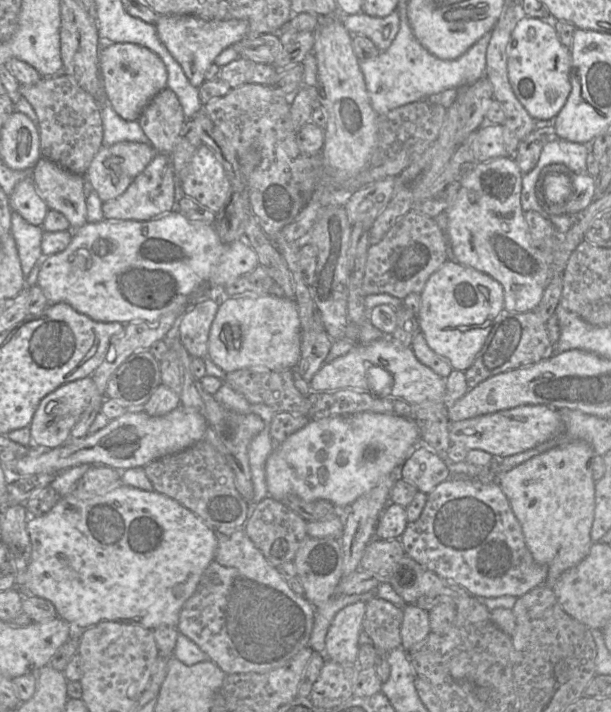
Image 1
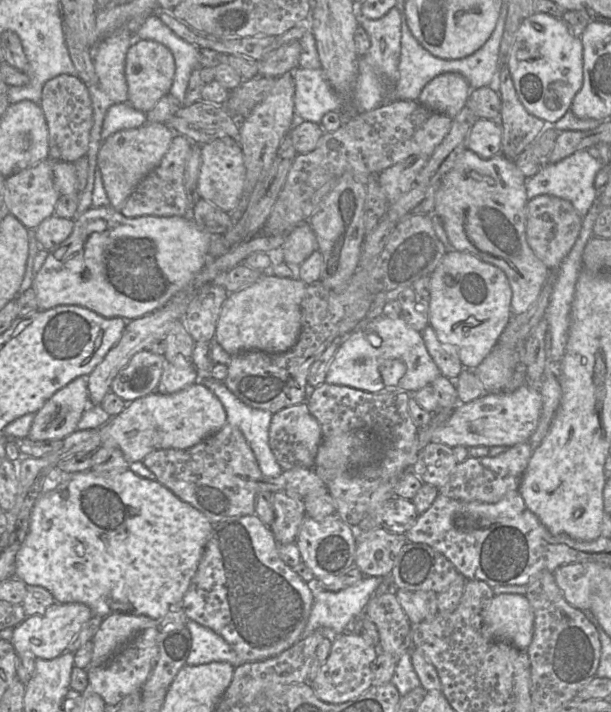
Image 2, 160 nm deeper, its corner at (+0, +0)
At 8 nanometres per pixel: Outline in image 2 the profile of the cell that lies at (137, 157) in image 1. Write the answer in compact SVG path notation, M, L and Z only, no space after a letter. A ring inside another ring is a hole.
M147 122L137 128L118 131L101 144L97 167L112 208L120 212L141 180L159 165L174 135L175 133L165 123Z

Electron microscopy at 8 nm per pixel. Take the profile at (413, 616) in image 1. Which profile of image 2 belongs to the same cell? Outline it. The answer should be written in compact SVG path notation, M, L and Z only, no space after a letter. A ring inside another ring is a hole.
M397 589L396 598L411 625L432 618L437 610L437 595L433 591L407 591Z

